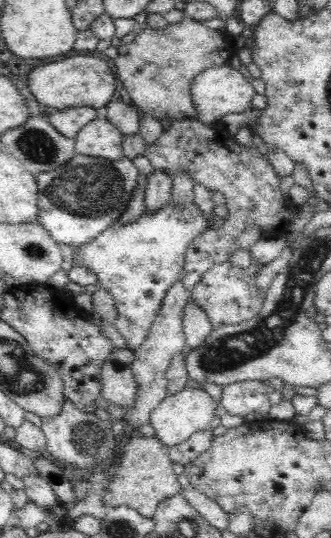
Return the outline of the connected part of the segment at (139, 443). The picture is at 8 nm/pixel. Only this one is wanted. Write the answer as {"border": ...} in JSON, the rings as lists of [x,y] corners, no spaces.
{"border":[[[130,433],[125,445],[121,464],[115,476],[106,483],[107,492],[103,496],[106,508],[127,505],[138,510],[145,518],[152,518],[162,500],[181,493],[182,487],[173,471],[173,463],[168,457],[169,447],[157,435],[143,437]]]}

